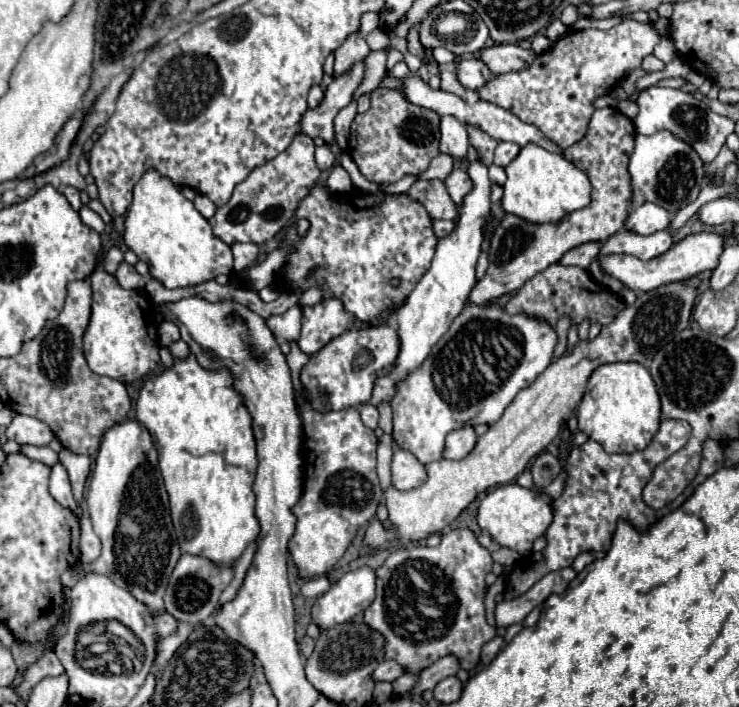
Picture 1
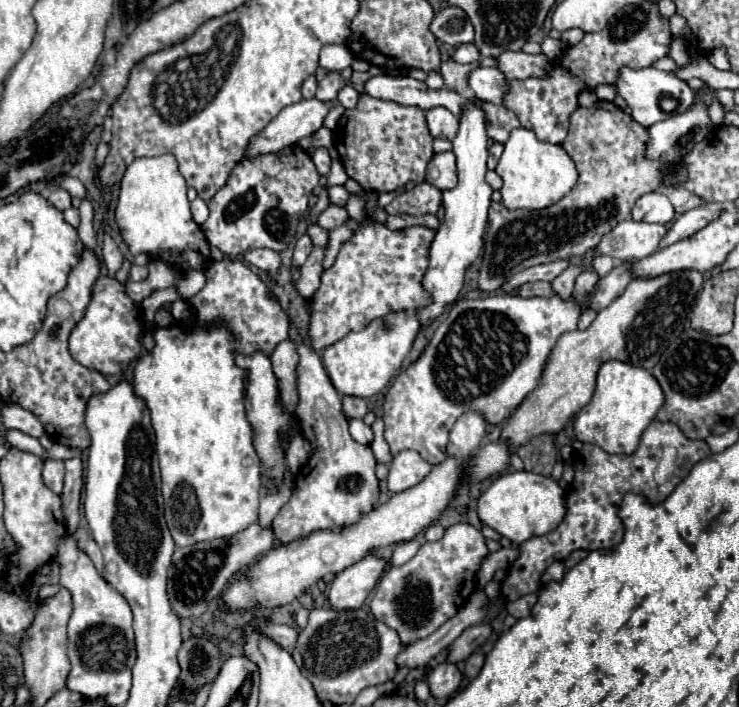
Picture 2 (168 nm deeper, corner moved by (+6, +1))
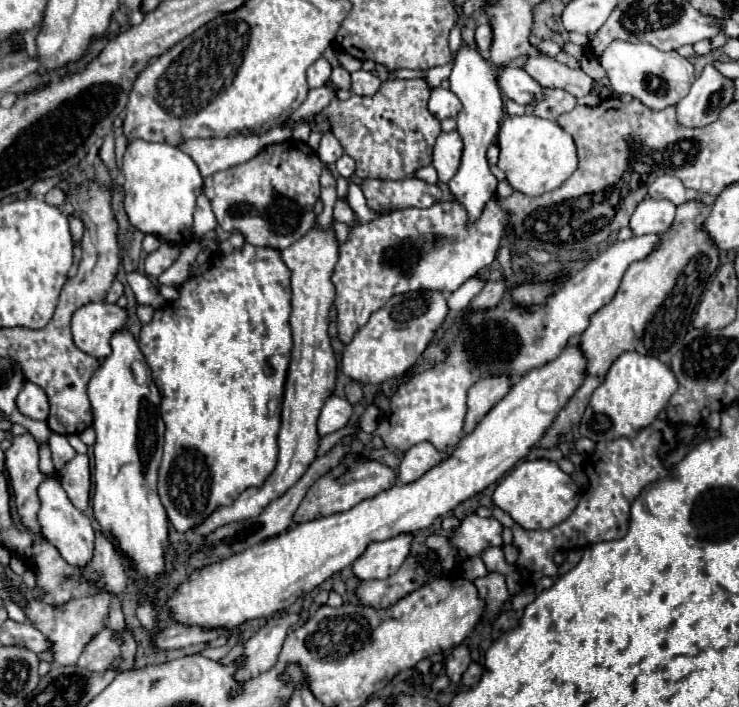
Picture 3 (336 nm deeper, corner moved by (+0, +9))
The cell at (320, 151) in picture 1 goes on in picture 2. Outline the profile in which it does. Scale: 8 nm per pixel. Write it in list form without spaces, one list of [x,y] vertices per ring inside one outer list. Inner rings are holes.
[[[316,148],[314,154],[312,154],[312,162],[316,164],[316,170],[320,176],[328,174],[330,172],[330,156],[328,156],[328,150],[326,148]]]

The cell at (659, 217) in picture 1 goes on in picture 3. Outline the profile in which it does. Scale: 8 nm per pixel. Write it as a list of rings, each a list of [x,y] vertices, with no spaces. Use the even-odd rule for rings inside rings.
[[[662,174],[656,178],[656,182],[648,188],[648,194],[652,198],[666,198],[670,202],[674,202],[676,206],[686,202],[686,188],[684,184],[670,174]]]

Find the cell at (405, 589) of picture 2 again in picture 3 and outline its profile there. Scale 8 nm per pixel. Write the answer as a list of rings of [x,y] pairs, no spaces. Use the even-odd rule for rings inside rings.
[[[470,514],[450,540],[460,550],[458,562],[462,562],[466,556],[478,556],[490,546],[502,546],[502,524],[496,518]]]

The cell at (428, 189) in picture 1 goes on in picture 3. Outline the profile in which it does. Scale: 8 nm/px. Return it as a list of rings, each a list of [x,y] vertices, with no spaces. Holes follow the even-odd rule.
[[[418,178],[410,180],[362,180],[368,208],[374,212],[392,212],[408,206],[430,208],[442,198],[442,190],[436,184],[428,184]]]

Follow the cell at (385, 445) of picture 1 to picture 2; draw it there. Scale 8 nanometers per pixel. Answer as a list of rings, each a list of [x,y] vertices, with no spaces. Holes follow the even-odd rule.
[[[382,398],[374,404],[374,412],[376,412],[376,422],[372,424],[372,430],[374,430],[374,440],[370,444],[372,452],[374,452],[374,458],[376,462],[380,464],[388,464],[392,460],[392,452],[384,440],[384,426],[382,426]]]

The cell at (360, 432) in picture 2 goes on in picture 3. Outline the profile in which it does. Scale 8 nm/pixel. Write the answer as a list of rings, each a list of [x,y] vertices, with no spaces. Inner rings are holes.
[[[330,396],[318,418],[318,434],[326,436],[330,432],[336,432],[338,428],[344,428],[350,422],[350,416],[352,416],[352,404],[346,398]]]

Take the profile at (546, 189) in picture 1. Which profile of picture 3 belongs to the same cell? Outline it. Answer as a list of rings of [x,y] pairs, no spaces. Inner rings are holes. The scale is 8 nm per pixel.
[[[534,114],[508,116],[502,120],[498,130],[500,160],[498,166],[504,170],[510,186],[522,194],[538,196],[558,188],[578,166],[576,144],[556,122],[538,118]]]

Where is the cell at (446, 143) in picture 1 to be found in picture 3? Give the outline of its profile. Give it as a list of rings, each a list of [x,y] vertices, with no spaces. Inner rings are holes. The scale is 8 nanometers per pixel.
[[[432,88],[432,94],[430,94],[430,100],[428,100],[428,110],[438,118],[438,120],[444,120],[444,118],[456,118],[458,112],[460,112],[462,104],[458,100],[458,96],[450,90],[444,90],[444,88]]]

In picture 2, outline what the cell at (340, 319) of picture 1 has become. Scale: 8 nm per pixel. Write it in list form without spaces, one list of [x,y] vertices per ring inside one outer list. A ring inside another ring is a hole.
[[[368,222],[340,248],[330,270],[322,272],[322,284],[308,300],[310,324],[308,336],[316,352],[344,338],[348,332],[366,328],[372,320],[398,310],[416,310],[428,304],[428,292],[420,288],[420,276],[428,268],[428,244],[436,232],[412,226],[406,230],[388,230],[378,222]]]

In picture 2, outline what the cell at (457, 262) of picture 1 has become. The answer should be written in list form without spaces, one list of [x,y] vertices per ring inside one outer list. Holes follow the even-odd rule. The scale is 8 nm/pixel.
[[[468,104],[464,108],[464,114],[460,116],[460,130],[452,142],[454,154],[458,160],[458,184],[456,184],[456,188],[442,192],[446,220],[436,230],[436,236],[430,244],[430,266],[424,272],[422,286],[432,296],[432,302],[428,306],[416,310],[416,318],[420,320],[420,328],[432,326],[442,316],[446,306],[456,302],[456,298],[464,286],[464,274],[466,274],[468,266],[478,258],[482,244],[484,244],[482,236],[486,230],[490,196],[492,196],[492,188],[484,180],[486,170],[488,170],[486,168],[488,136],[486,136],[484,122],[486,122],[484,112],[474,104]]]

